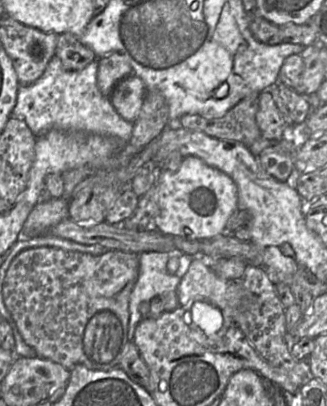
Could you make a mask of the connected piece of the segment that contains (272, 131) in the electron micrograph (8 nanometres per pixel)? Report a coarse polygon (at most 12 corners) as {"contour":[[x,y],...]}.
{"contour":[[269,90],[259,93],[256,122],[263,138],[278,142],[287,125]]}

